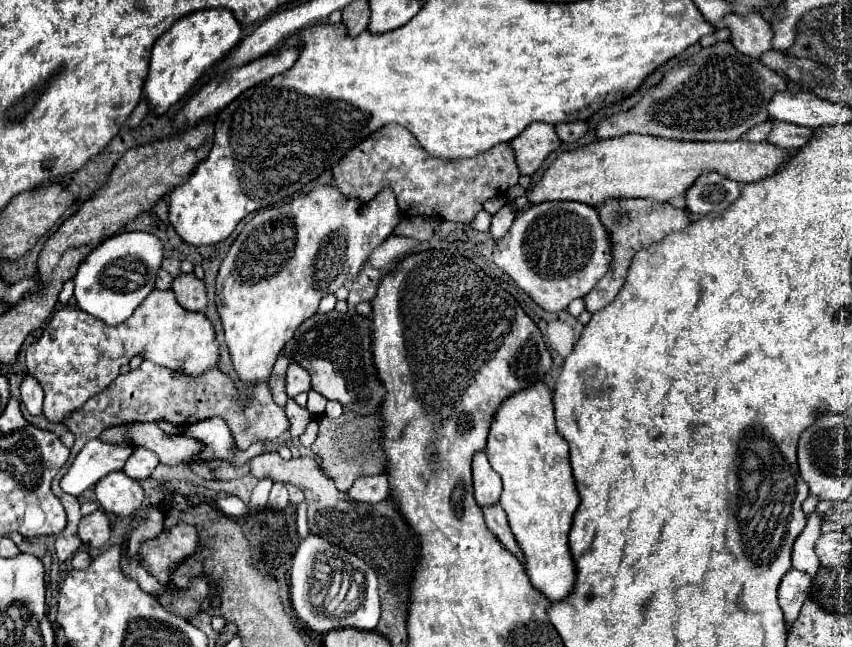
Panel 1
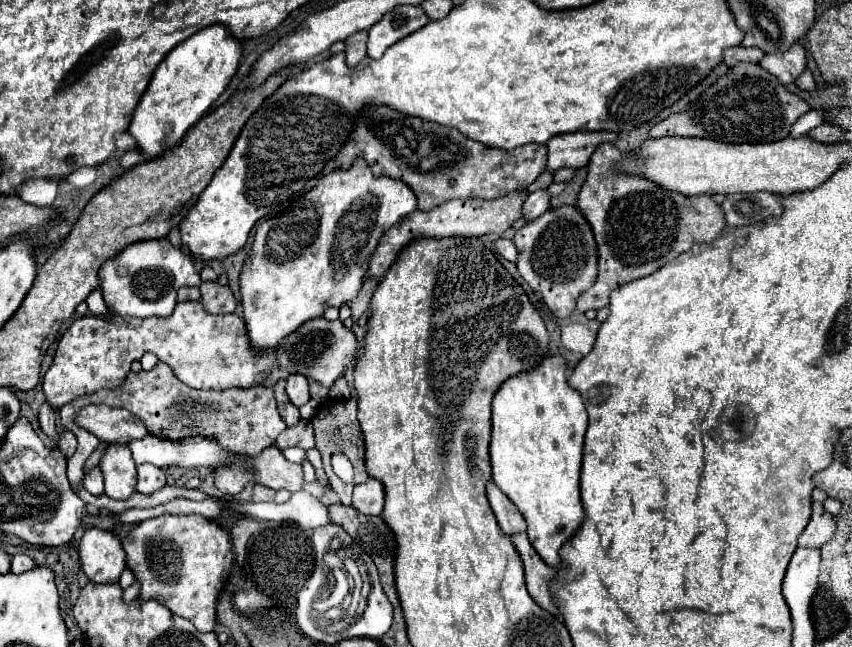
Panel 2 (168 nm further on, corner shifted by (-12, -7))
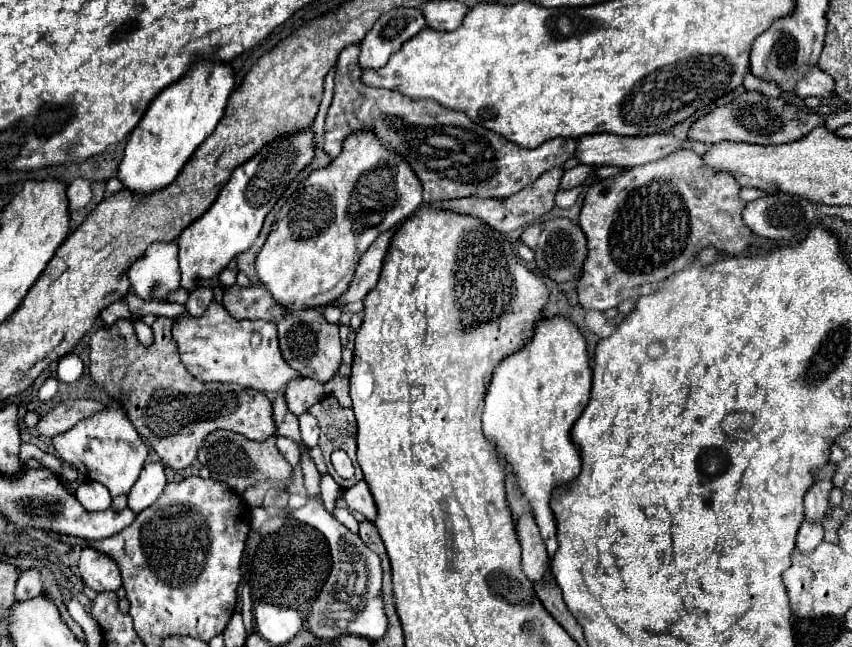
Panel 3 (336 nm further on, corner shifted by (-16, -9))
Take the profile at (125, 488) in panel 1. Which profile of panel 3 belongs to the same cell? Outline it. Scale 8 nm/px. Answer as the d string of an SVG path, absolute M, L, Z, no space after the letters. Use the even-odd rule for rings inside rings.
M112 402L104 412L92 416L90 420L82 420L64 434L54 436L52 444L66 464L82 472L86 478L104 484L110 490L112 498L128 494L132 490L148 456L148 448L140 440L120 402Z

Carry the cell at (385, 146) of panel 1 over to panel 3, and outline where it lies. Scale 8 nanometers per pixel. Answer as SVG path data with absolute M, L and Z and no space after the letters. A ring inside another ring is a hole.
M350 44L342 50L338 58L338 70L336 70L336 86L334 86L334 100L330 104L328 116L326 116L326 132L324 132L324 150L336 158L342 152L344 138L360 132L370 130L376 134L376 138L394 154L404 158L408 166L416 172L418 180L424 186L424 202L436 202L436 200L452 200L452 198L464 198L464 196L478 196L478 198L506 198L516 194L518 190L530 186L534 180L538 180L546 170L560 168L576 150L576 144L572 138L554 138L544 144L540 144L534 150L520 148L496 132L490 132L476 122L468 120L462 112L452 112L446 108L440 108L436 104L418 104L414 100L408 100L406 96L400 96L396 90L384 90L384 88L368 88L360 84L362 68L358 64L360 44Z

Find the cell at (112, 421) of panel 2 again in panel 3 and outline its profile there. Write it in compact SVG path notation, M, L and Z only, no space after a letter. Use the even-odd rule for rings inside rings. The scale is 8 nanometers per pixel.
M68 400L58 404L54 410L44 414L38 422L38 432L42 436L56 436L60 432L70 430L76 426L80 420L86 420L94 416L96 412L102 412L104 404L98 400Z

